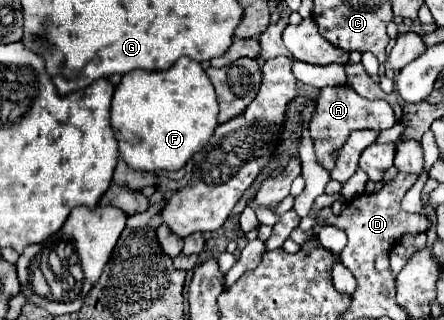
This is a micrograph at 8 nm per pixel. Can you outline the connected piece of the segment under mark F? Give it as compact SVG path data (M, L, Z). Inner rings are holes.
M180 57L170 69L146 73L142 69L122 75L110 111L110 125L118 141L118 153L136 171L178 171L210 141L216 129L218 101L214 85L200 63Z

